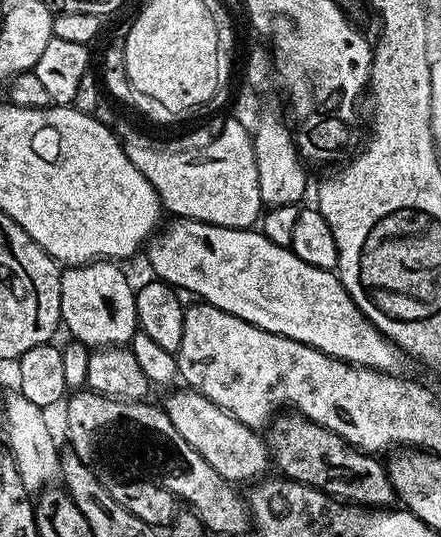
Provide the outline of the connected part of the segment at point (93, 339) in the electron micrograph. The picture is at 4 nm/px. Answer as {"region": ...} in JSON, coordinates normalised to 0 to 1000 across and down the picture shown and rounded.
{"region":[[[206,484],[202,492],[170,492],[152,497],[141,508],[141,523],[136,525],[136,577],[141,579],[141,603],[161,618],[166,631],[175,639],[211,652],[218,648],[247,648],[252,644],[286,644],[304,629],[304,620],[315,616],[313,587],[308,585],[308,562],[304,561],[304,547],[308,542],[306,531],[295,531],[295,521],[274,507],[265,490],[245,484]]]}

